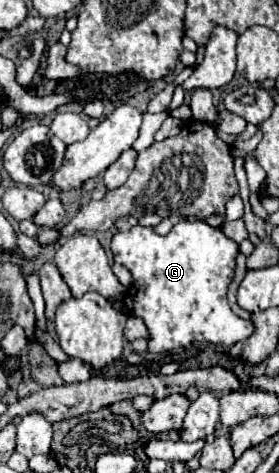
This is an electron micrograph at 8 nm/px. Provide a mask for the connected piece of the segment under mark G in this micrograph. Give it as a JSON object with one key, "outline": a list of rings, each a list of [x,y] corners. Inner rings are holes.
{"outline":[[[179,221],[169,235],[161,237],[151,227],[135,225],[125,233],[113,235],[111,241],[113,261],[125,265],[133,275],[131,285],[131,299],[125,299],[125,305],[131,315],[141,317],[147,325],[149,339],[147,351],[149,353],[163,353],[185,347],[189,343],[213,343],[213,345],[235,345],[237,341],[247,339],[255,325],[251,321],[239,319],[227,303],[227,289],[235,275],[235,261],[239,253],[239,245],[225,237],[219,227],[211,227],[205,221]]]}

